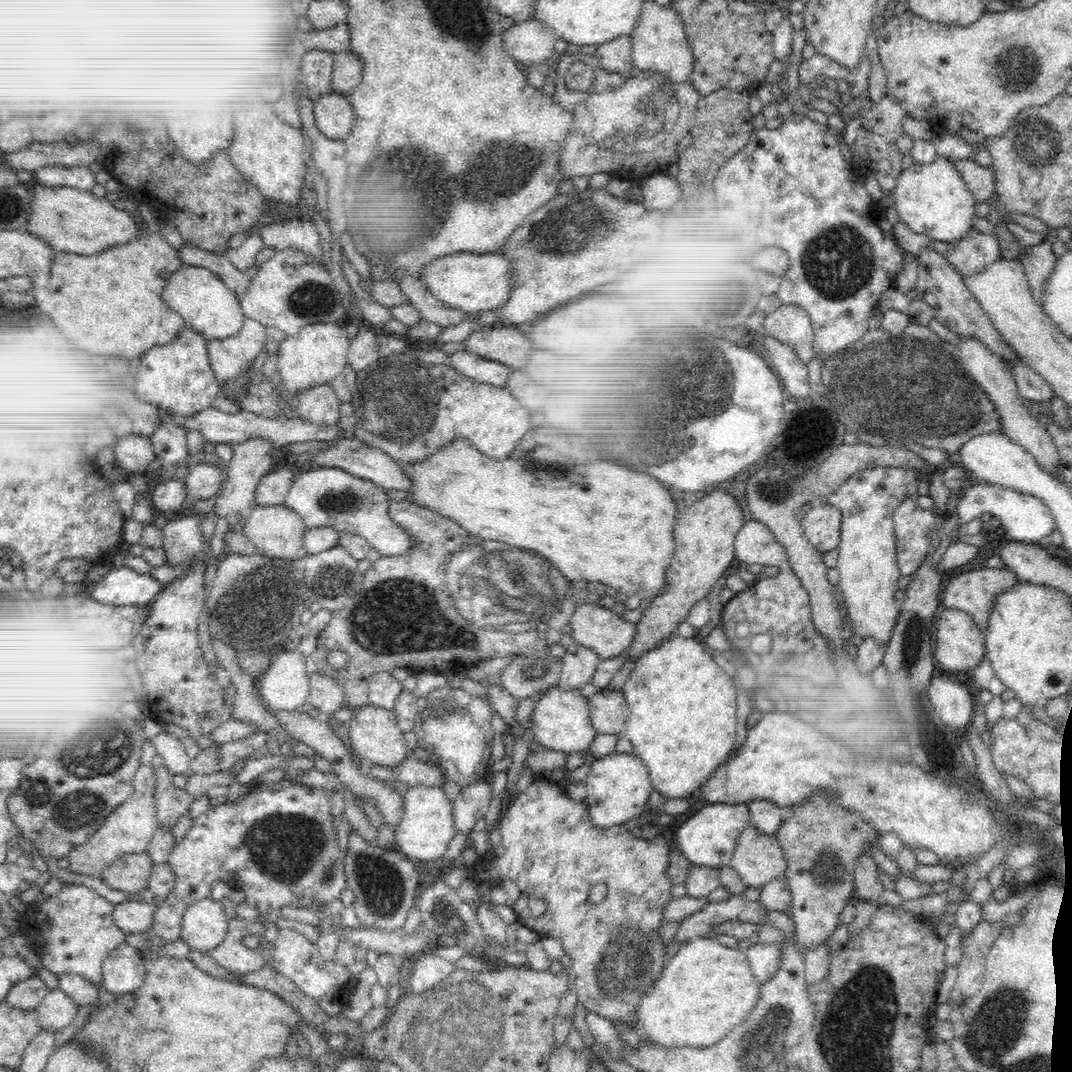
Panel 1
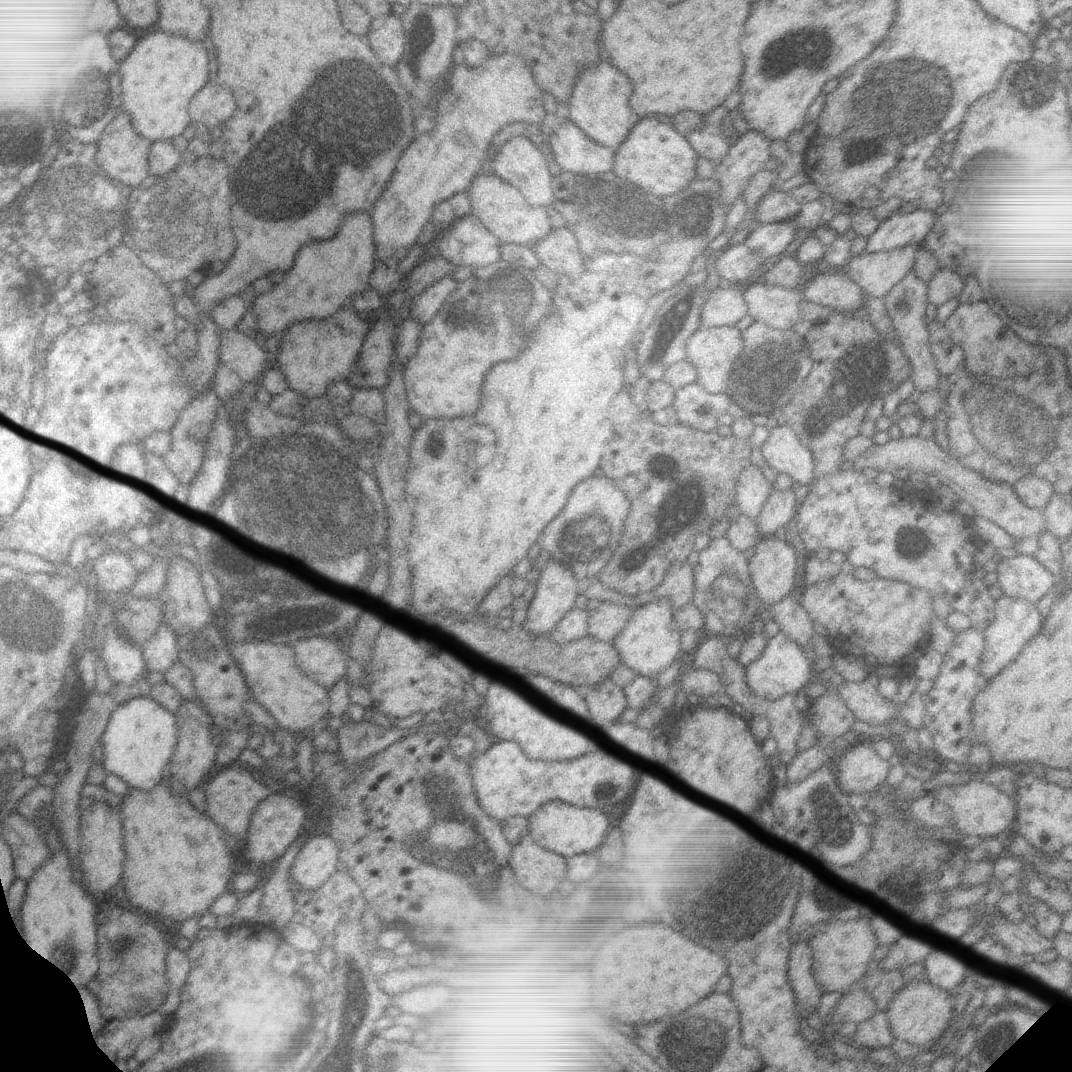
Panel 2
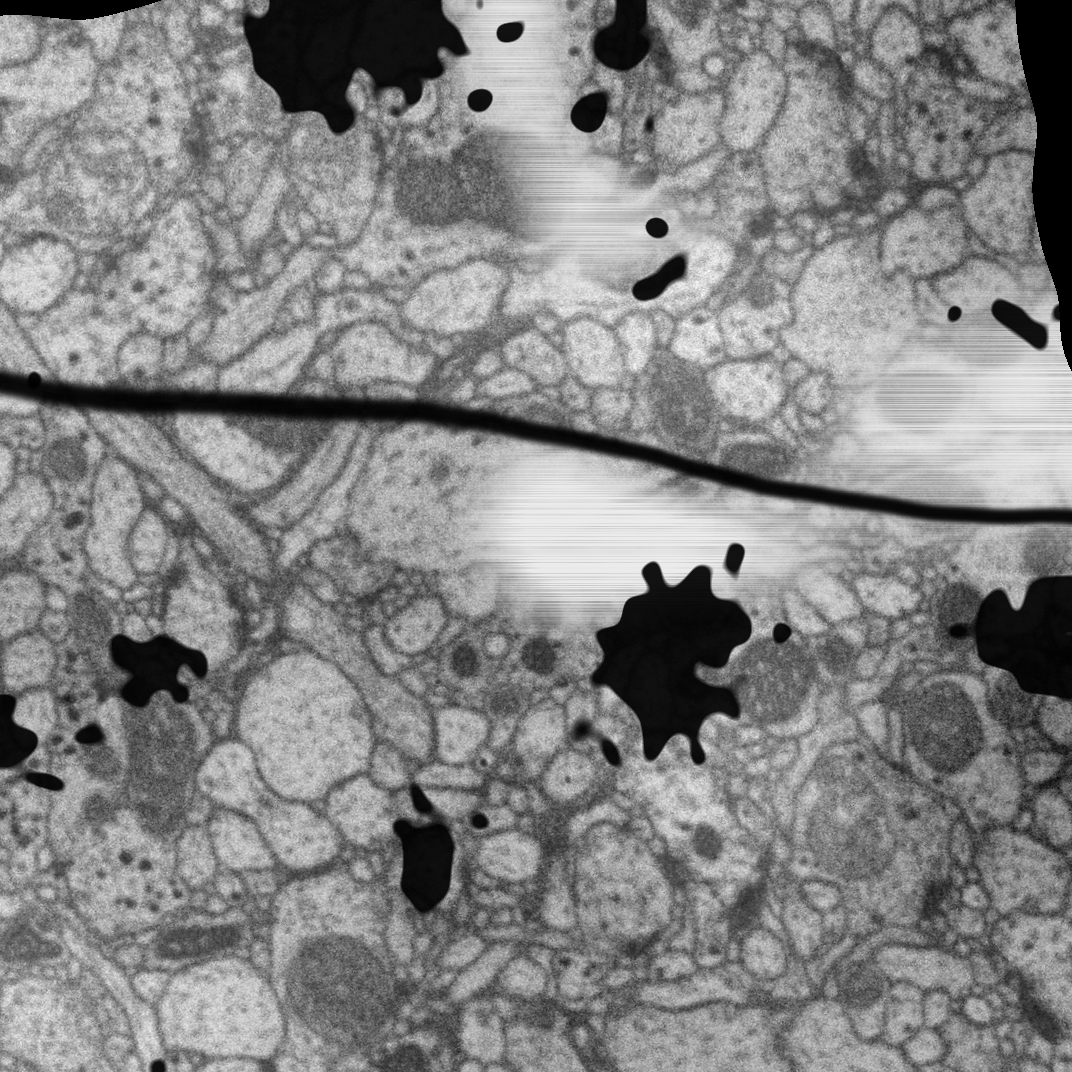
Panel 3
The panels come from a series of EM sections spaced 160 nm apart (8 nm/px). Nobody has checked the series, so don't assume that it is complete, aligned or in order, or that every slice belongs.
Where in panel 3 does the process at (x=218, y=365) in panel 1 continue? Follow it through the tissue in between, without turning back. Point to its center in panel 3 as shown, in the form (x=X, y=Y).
(x=697, y=339)

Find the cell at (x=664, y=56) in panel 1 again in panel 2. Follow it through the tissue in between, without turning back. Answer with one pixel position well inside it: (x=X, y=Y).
(x=123, y=155)

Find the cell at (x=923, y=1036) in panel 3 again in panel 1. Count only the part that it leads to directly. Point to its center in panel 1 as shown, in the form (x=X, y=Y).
(x=56, y=1011)

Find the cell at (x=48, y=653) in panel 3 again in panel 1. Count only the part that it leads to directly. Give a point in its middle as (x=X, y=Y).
(x=959, y=646)

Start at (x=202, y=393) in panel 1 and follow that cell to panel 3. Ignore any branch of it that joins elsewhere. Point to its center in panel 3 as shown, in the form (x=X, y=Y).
(x=752, y=390)

